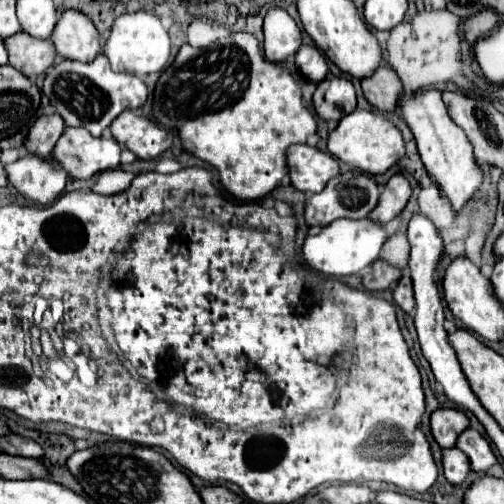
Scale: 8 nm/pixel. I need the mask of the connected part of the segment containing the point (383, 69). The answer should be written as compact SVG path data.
M381 64L371 76L361 78L361 88L369 104L385 112L397 108L397 100L403 92L401 80L397 78L395 70L387 64Z

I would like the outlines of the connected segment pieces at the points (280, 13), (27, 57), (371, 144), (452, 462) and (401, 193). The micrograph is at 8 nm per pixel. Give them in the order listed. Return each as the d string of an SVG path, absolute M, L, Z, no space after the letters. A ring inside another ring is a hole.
M273 8L267 12L263 32L265 32L265 44L263 44L265 58L269 58L271 62L287 60L299 50L303 42L301 28L281 8Z
M17 32L5 38L5 48L9 52L9 64L29 78L43 74L55 62L55 46L49 40L33 38L27 32Z
M353 110L341 118L339 126L329 134L327 148L335 158L365 174L383 174L405 156L405 142L397 126L373 110Z
M457 448L443 450L443 474L453 486L463 484L469 472L471 472L469 458L461 450Z
M403 174L391 176L381 192L381 202L375 206L373 214L369 214L369 218L375 222L381 222L381 224L387 224L405 208L409 196L411 196L409 180Z

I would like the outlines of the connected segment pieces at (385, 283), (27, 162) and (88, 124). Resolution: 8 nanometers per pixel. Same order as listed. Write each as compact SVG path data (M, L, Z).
M377 260L371 266L371 274L363 276L363 286L371 292L381 292L387 290L391 284L395 284L399 278L401 278L401 268L395 268L385 260Z
M27 154L13 164L5 166L9 182L35 204L51 204L67 182L67 170L53 158Z
M99 54L93 62L83 64L77 60L63 60L47 70L43 92L49 96L55 110L63 116L65 126L83 126L93 136L101 136L111 122L129 108L139 108L147 100L147 86L135 74L113 72L105 54Z

